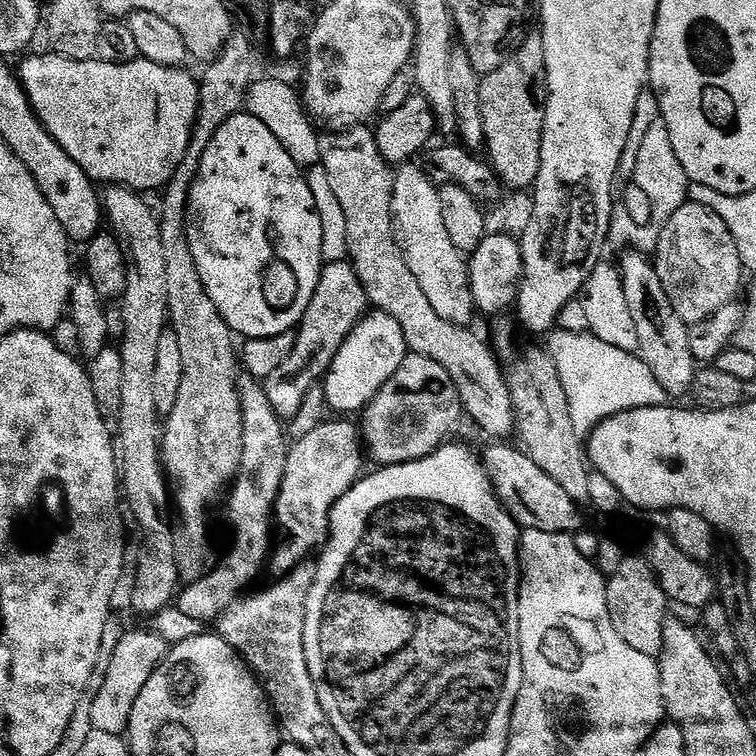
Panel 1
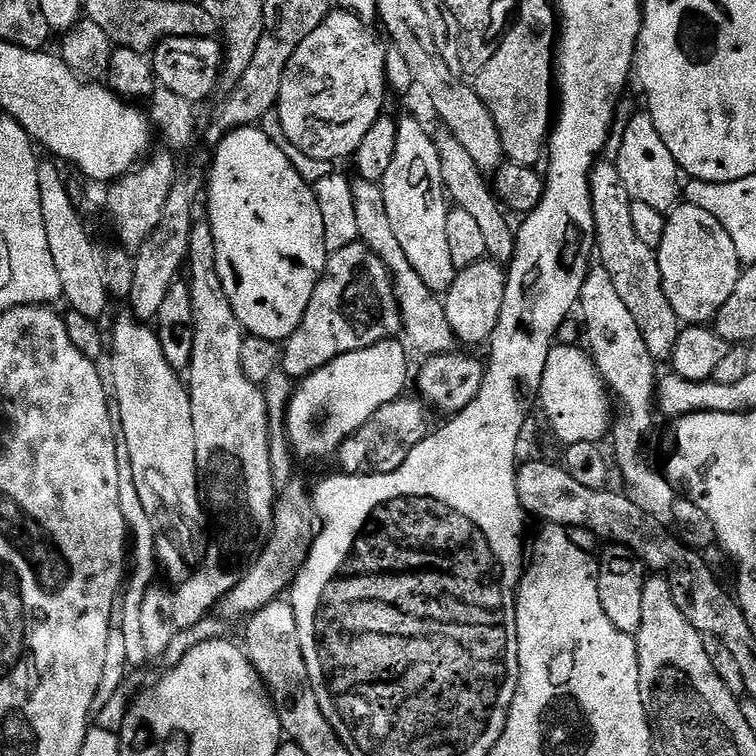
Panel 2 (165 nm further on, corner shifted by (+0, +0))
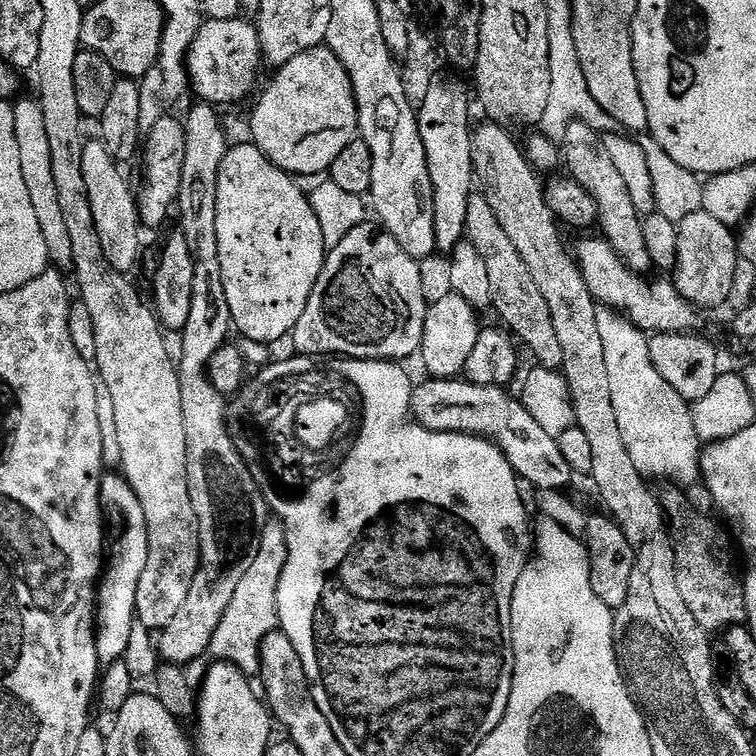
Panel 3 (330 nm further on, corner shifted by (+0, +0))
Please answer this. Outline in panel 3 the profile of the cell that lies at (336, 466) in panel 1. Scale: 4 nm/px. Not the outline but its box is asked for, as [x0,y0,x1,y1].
[410,378,574,490]

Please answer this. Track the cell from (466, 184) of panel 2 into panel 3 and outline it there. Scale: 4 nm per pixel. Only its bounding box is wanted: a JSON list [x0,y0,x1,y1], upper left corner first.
[466,194,563,369]

